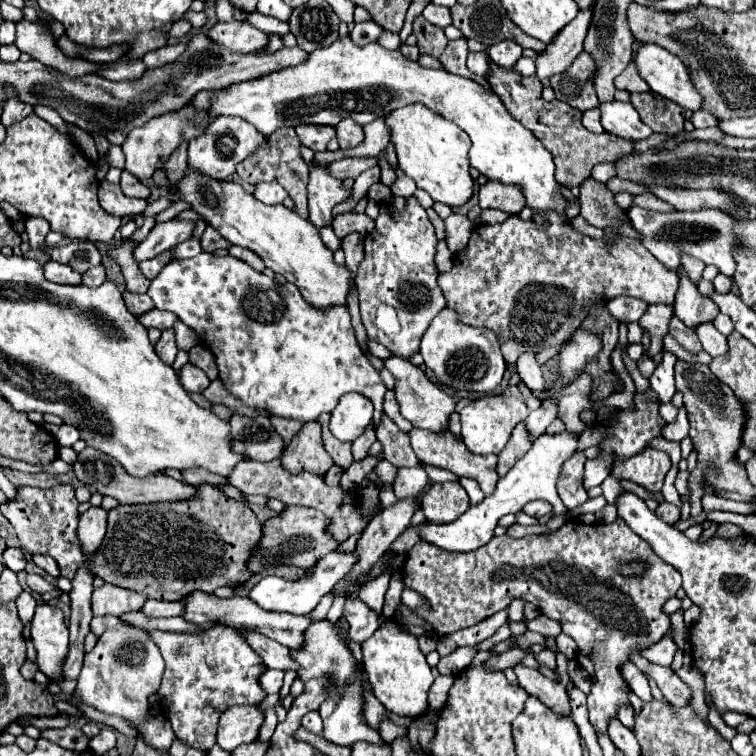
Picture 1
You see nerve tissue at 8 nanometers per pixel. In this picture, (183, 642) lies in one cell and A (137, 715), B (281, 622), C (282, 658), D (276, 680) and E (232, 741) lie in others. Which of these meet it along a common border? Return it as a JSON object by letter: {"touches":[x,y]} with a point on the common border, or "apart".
{"A":{"touches":[161,656]},"B":{"touches":[229,626]},"C":{"touches":[253,649]},"D":{"touches":[259,683]},"E":{"touches":[226,710]}}

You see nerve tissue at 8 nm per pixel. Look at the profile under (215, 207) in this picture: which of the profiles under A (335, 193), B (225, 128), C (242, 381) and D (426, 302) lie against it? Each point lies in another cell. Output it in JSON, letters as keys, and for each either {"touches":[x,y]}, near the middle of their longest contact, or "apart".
{"A":{"touches":[312,224]},"B":{"touches":[207,175]},"C":{"touches":[309,303]},"D":{"touches":[354,280]}}

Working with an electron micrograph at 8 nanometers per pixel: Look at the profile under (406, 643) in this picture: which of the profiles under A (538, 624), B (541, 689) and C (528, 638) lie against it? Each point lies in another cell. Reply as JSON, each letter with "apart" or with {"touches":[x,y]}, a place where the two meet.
{"A":"apart","B":"apart","C":"apart"}

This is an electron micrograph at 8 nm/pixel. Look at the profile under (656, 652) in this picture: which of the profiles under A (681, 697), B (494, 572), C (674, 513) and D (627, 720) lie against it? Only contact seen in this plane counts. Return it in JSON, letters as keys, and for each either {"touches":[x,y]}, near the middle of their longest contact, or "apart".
{"A":{"touches":[653,662]},"B":{"touches":[655,643]},"C":"apart","D":"apart"}

